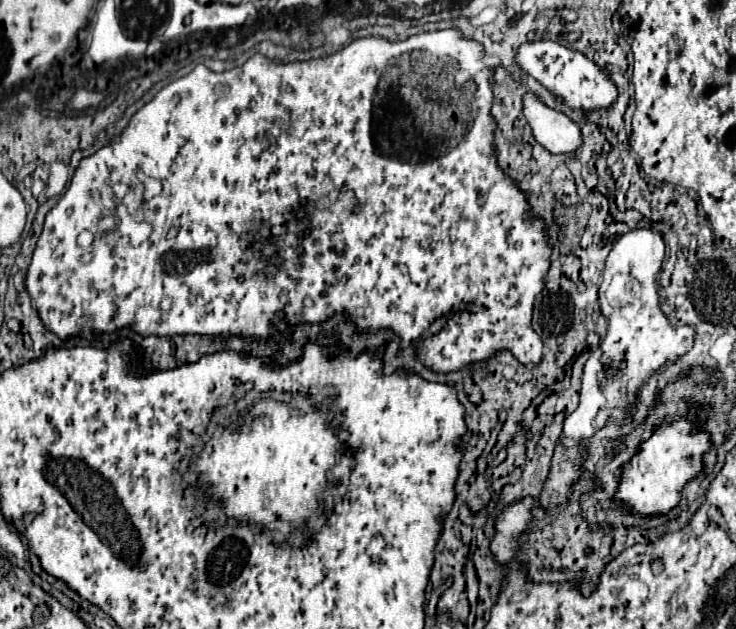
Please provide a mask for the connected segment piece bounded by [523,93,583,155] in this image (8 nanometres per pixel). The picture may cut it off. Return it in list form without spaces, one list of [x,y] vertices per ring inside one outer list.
[[[531,93],[523,99],[523,113],[541,147],[553,155],[573,155],[581,149],[581,129],[563,113],[539,103]]]

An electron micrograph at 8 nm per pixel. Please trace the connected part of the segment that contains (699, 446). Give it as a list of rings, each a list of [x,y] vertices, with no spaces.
[[[687,401],[687,411],[683,417],[655,427],[653,435],[639,443],[635,455],[619,467],[619,485],[613,501],[621,503],[625,511],[641,519],[653,515],[663,517],[679,507],[683,485],[703,475],[703,455],[713,449],[711,433],[705,431],[705,423],[711,411],[711,405]]]

